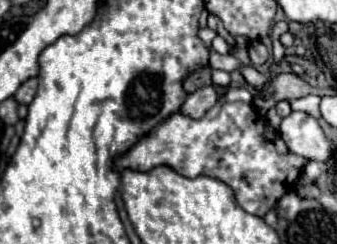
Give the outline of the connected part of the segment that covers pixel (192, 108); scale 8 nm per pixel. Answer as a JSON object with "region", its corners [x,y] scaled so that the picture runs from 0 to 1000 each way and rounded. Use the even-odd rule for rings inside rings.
{"region":[[[608,352],[608,361],[561,385],[555,410],[543,418],[543,434],[525,459],[549,467],[561,484],[596,484],[596,475],[608,475],[608,459],[626,443],[626,426],[638,410],[644,410],[638,361],[632,352]]]}

